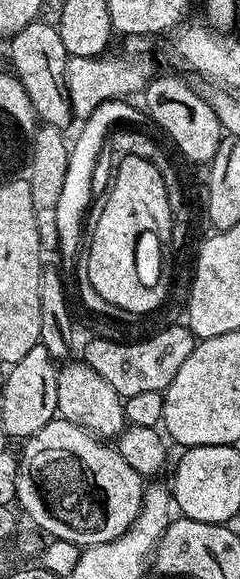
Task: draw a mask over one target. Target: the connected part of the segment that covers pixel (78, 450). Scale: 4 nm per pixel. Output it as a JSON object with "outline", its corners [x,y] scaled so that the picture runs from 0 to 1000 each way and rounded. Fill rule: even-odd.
{"outline":[[[229,720],[225,727],[200,731],[183,739],[167,739],[167,746],[150,746],[133,755],[104,758],[92,784],[71,786],[75,817],[88,820],[67,829],[67,867],[92,872],[92,881],[192,921],[208,929],[246,929],[250,933],[283,933],[300,940],[317,940],[333,946],[392,941],[433,940],[438,936],[475,936],[521,919],[533,910],[567,898],[567,891],[588,883],[588,857],[600,838],[596,820],[567,815],[567,808],[546,808],[517,794],[517,788],[492,784],[488,775],[471,769],[446,767],[421,755],[404,755],[358,743],[342,743],[325,736],[304,736],[292,729],[275,729],[258,720]]]}

